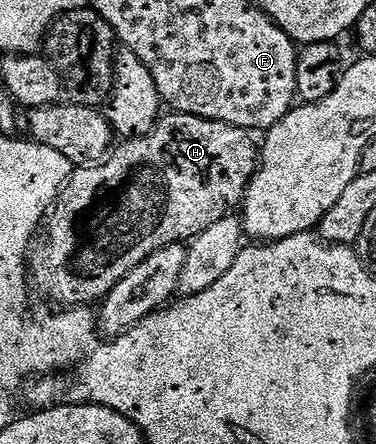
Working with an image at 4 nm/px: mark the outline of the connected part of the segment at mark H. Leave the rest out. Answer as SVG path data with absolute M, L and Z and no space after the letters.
M169 114L145 136L118 143L100 162L81 166L70 176L53 205L43 231L27 253L27 272L57 306L93 306L135 266L172 244L192 241L242 199L259 163L259 148L248 131L198 116Z

